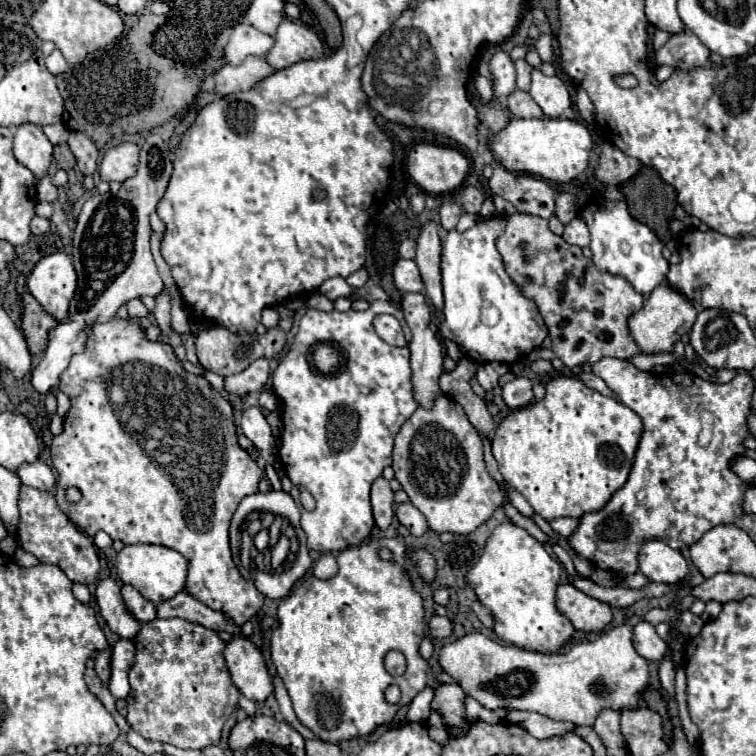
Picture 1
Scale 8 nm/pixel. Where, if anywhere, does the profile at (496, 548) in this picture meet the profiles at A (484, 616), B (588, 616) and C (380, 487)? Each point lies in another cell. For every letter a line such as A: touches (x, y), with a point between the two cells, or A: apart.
A: touches (488, 610)
B: touches (561, 612)
C: apart

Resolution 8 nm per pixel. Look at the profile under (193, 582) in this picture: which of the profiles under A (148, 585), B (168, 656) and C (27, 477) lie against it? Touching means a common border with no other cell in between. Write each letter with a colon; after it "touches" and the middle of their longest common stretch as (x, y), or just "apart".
A: touches (168, 548)
B: apart
C: touches (56, 478)

